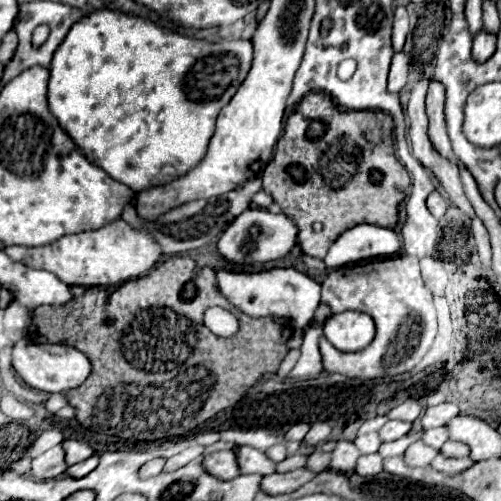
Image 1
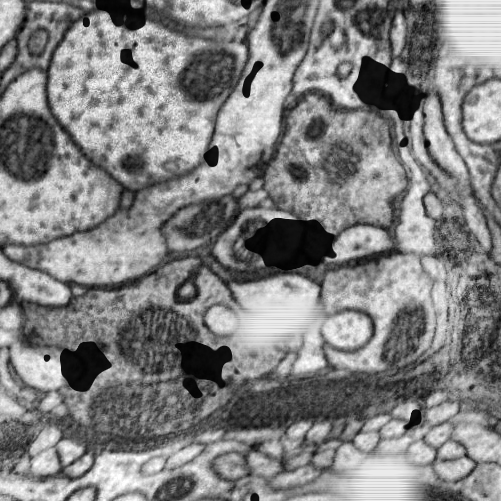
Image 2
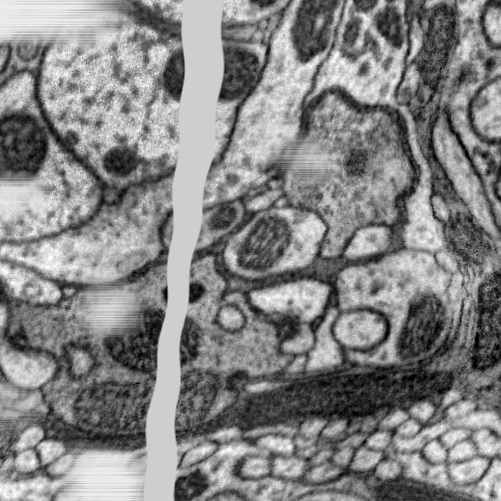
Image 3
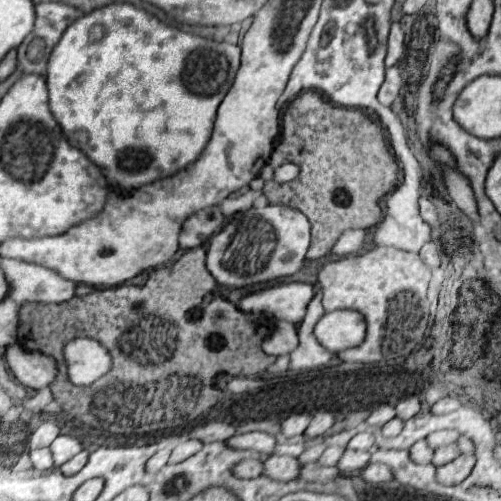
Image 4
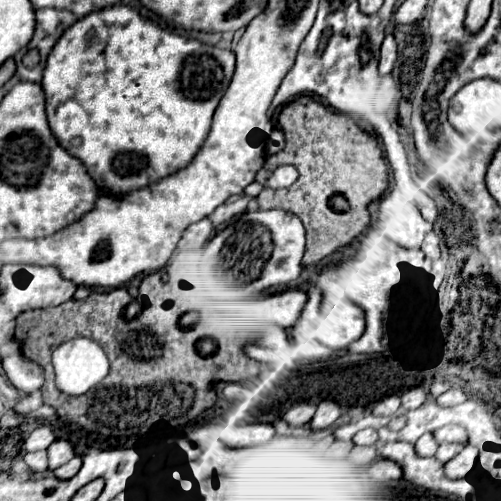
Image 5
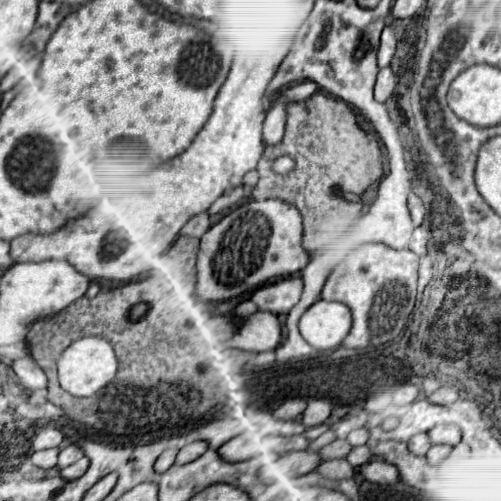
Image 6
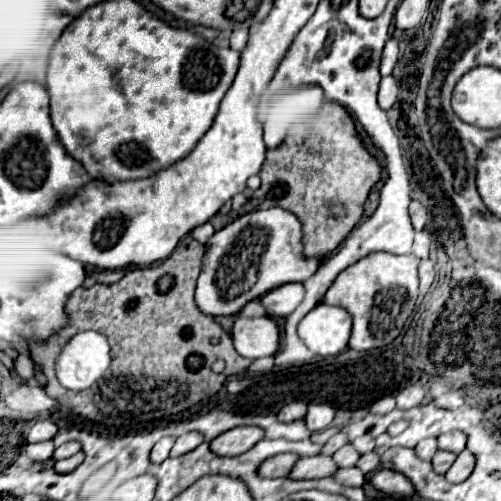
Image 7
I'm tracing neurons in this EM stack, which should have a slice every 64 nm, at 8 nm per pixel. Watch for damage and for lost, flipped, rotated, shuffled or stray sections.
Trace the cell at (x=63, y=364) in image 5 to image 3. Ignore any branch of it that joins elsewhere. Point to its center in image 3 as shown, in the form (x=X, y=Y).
(x=82, y=360)

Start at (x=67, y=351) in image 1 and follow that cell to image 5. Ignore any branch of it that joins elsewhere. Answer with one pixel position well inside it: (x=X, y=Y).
(x=27, y=375)

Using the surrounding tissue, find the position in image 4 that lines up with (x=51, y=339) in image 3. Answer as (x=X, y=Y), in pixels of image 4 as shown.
(x=62, y=339)

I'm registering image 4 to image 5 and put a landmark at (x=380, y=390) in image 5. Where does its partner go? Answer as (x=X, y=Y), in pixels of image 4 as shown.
(x=376, y=395)

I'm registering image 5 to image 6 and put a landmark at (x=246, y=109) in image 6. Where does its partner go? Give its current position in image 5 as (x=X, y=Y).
(x=246, y=120)

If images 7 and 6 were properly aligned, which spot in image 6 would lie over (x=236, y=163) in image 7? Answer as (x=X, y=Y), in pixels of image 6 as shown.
(x=232, y=157)

